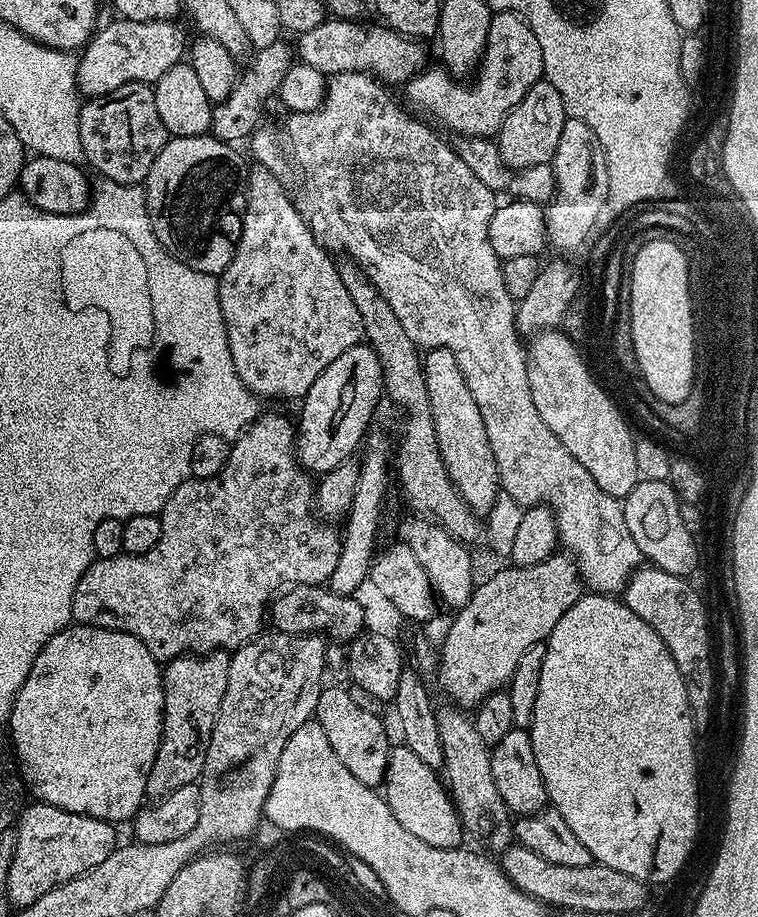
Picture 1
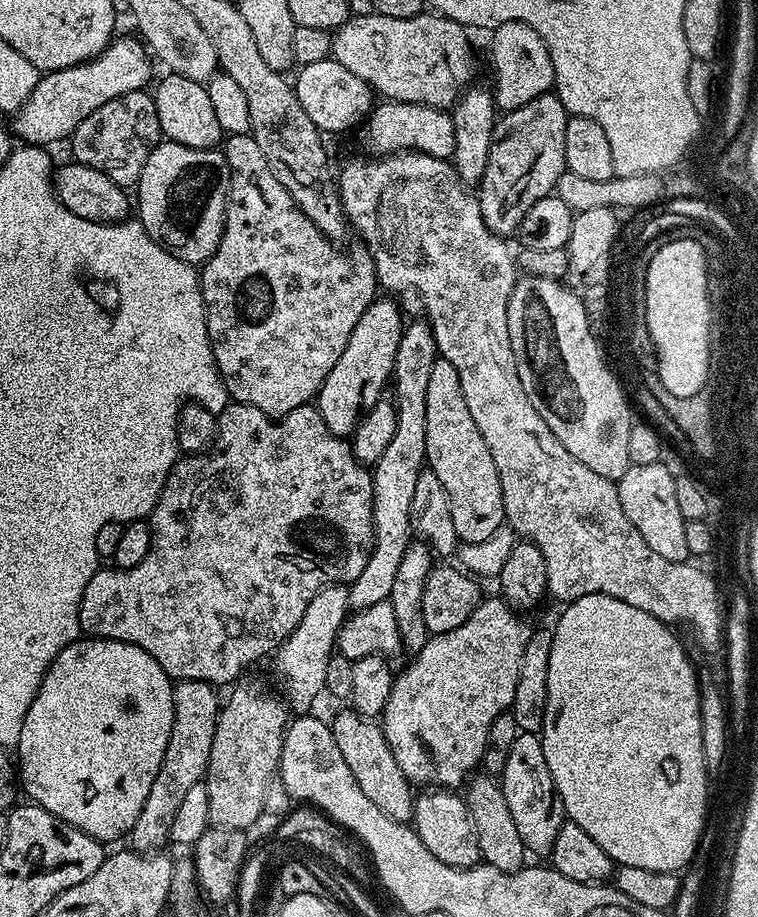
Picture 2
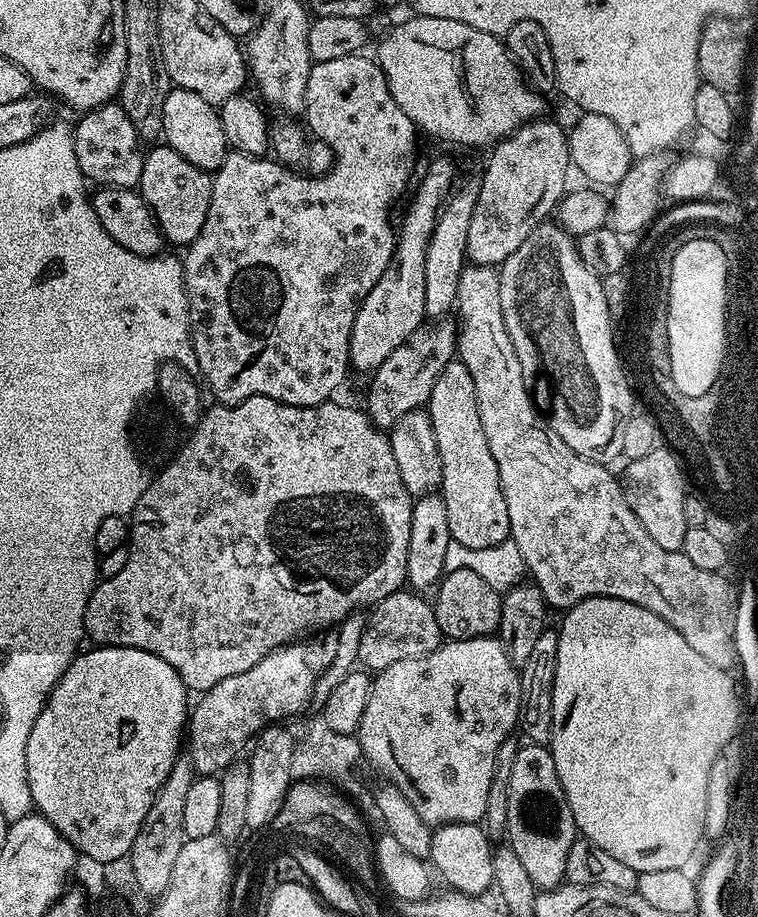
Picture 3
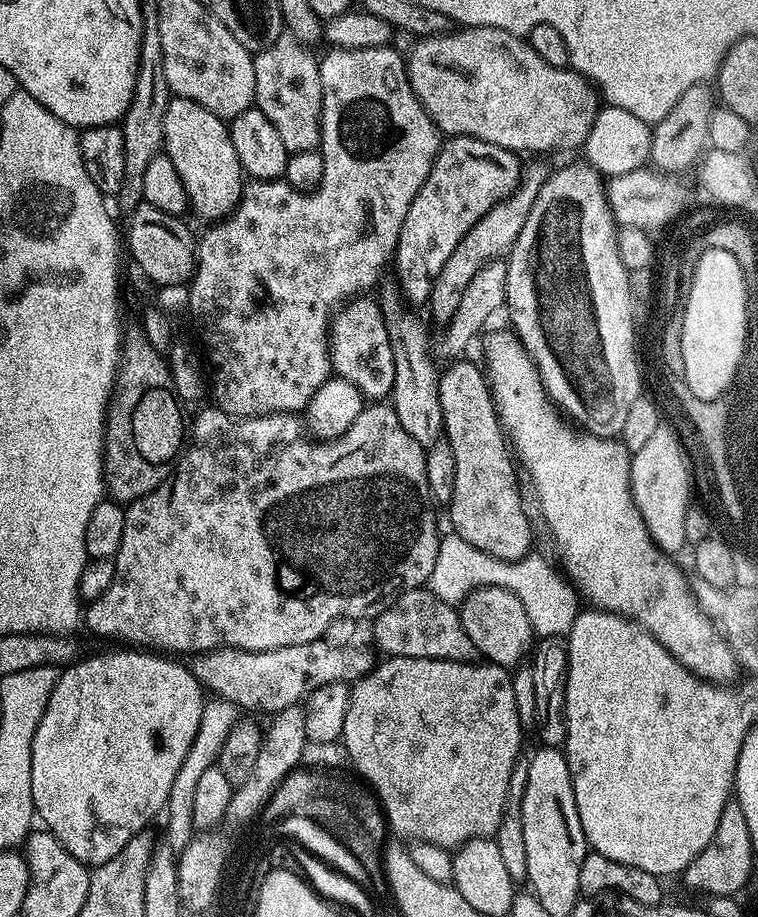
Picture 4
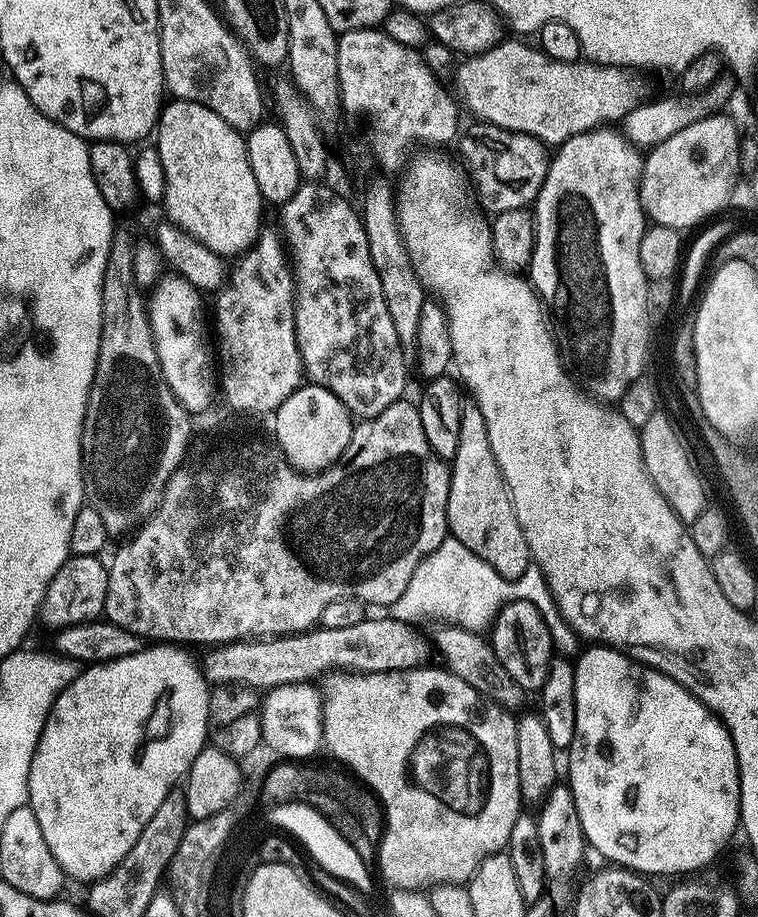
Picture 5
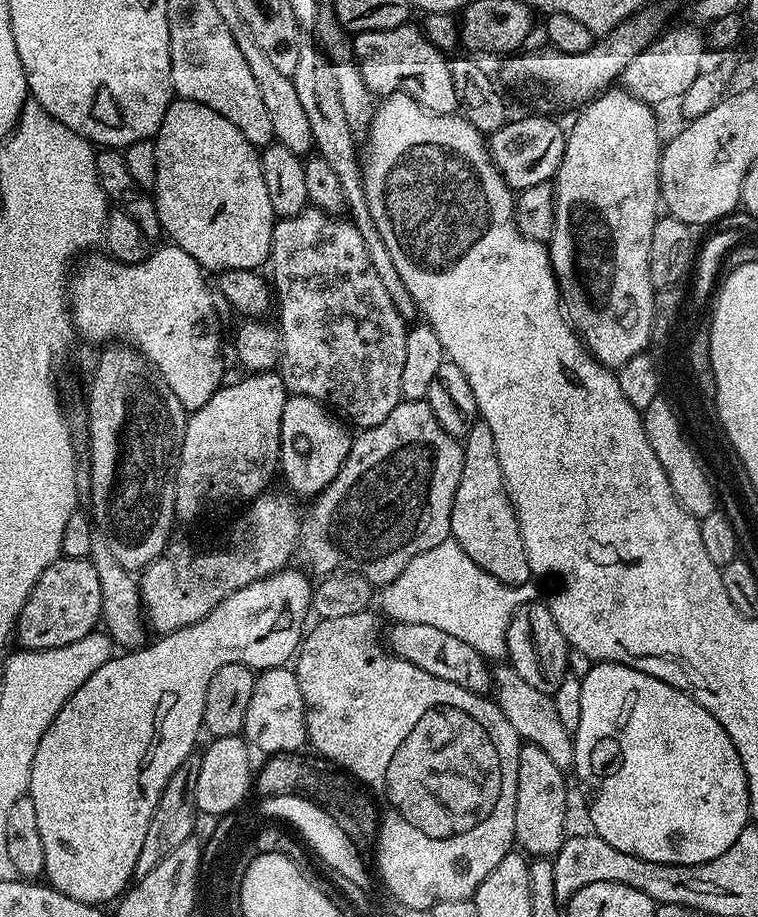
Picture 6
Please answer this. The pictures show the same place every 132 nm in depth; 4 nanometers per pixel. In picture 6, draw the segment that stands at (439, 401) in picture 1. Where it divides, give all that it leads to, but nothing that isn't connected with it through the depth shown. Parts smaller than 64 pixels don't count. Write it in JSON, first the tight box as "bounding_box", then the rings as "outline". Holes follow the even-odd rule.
{"bounding_box":[450,422,533,584],"outline":[[[483,422],[472,425],[462,440],[464,465],[458,490],[454,494],[454,506],[450,526],[451,539],[456,541],[482,570],[486,570],[503,584],[527,584],[533,579],[530,562],[522,542],[522,534],[516,517],[516,507],[508,494],[502,466],[498,462],[498,450],[494,446],[494,434]]]}

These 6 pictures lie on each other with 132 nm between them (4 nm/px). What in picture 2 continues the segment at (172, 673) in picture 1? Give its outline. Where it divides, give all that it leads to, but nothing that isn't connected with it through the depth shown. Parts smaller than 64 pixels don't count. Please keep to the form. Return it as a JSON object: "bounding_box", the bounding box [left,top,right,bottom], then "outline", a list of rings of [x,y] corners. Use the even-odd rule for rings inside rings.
{"bounding_box":[130,680,222,854],"outline":[[[182,680],[173,687],[174,726],[170,730],[170,742],[158,778],[154,778],[154,786],[150,786],[150,795],[142,805],[142,814],[138,814],[138,822],[134,822],[130,833],[131,847],[141,854],[159,853],[163,849],[160,847],[171,841],[170,826],[174,826],[174,814],[178,814],[182,798],[186,798],[190,786],[207,777],[210,746],[214,746],[216,718],[222,707],[221,701],[216,701],[216,692],[213,685],[197,680]]]}

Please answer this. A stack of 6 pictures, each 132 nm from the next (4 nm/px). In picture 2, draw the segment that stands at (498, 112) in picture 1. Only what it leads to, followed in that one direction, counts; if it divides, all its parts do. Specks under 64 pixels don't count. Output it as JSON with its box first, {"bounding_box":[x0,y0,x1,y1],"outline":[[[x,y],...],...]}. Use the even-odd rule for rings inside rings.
{"bounding_box":[367,20,556,161],"outline":[[[507,20],[494,29],[491,36],[492,72],[496,75],[494,103],[501,113],[518,110],[518,106],[526,106],[526,102],[534,102],[534,98],[553,91],[556,83],[554,62],[550,62],[550,50],[546,50],[546,42],[538,38],[538,30],[520,20]],[[397,100],[380,102],[367,117],[368,144],[376,154],[391,154],[411,150],[425,152],[439,160],[451,161],[454,150],[452,118],[447,111],[425,104],[407,104]]]}

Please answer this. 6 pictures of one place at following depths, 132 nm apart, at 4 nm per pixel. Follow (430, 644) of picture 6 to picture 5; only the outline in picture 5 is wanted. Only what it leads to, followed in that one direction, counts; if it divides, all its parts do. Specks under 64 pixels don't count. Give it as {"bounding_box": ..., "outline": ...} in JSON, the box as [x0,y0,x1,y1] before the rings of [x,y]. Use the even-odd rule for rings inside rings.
{"bounding_box":[202,614,430,690],"outline":[[[384,614],[380,616],[377,620],[371,620],[371,618],[365,618],[364,620],[357,622],[354,626],[343,627],[341,629],[328,629],[321,626],[313,627],[311,630],[306,632],[297,632],[291,636],[278,636],[275,638],[249,638],[246,640],[233,640],[231,644],[221,644],[219,646],[212,646],[207,649],[208,652],[202,659],[202,671],[204,674],[204,679],[208,681],[209,685],[212,686],[239,686],[242,688],[250,688],[253,690],[271,690],[273,688],[278,688],[280,686],[286,686],[287,684],[307,684],[309,682],[319,681],[319,676],[323,672],[331,673],[333,670],[343,670],[348,674],[359,674],[361,672],[397,672],[398,670],[410,670],[411,668],[419,668],[421,666],[427,665],[428,660],[428,648],[430,652],[429,643],[425,640],[420,640],[418,633],[414,632],[412,626],[403,620],[394,620],[391,615]]]}

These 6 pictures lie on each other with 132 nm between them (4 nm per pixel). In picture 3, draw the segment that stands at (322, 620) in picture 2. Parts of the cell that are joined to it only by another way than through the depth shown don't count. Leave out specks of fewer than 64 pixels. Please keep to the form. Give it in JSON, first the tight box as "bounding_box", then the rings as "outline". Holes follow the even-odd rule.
{"bounding_box":[186,645,316,775],"outline":[[[298,645],[276,648],[250,670],[224,678],[199,695],[186,724],[186,736],[190,738],[188,759],[197,775],[223,772],[265,727],[286,720],[282,718],[298,713],[311,702],[316,672]]]}

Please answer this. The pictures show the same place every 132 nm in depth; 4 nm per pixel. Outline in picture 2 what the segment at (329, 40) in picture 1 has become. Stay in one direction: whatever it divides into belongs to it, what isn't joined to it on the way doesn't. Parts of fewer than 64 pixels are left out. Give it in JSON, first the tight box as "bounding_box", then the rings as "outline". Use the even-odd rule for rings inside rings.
{"bounding_box":[332,14,473,110],"outline":[[[421,14],[414,18],[352,16],[332,37],[332,56],[350,74],[358,74],[362,82],[371,86],[373,93],[380,92],[385,101],[397,100],[407,104],[425,104],[431,108],[448,110],[460,99],[460,93],[473,83],[472,44],[468,41],[469,29],[439,14]]]}

